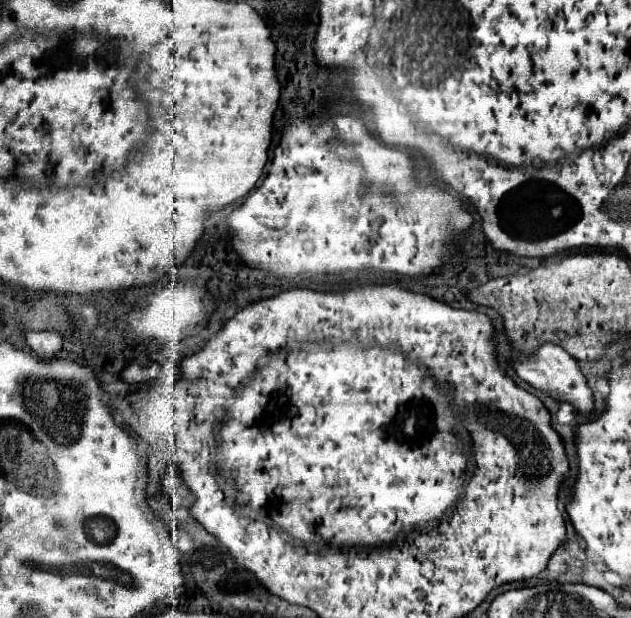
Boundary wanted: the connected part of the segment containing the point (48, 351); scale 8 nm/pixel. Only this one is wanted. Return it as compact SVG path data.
M27 330L25 338L27 338L29 348L37 356L41 356L41 358L53 358L63 348L61 334L57 334L57 332L49 332L49 330Z

